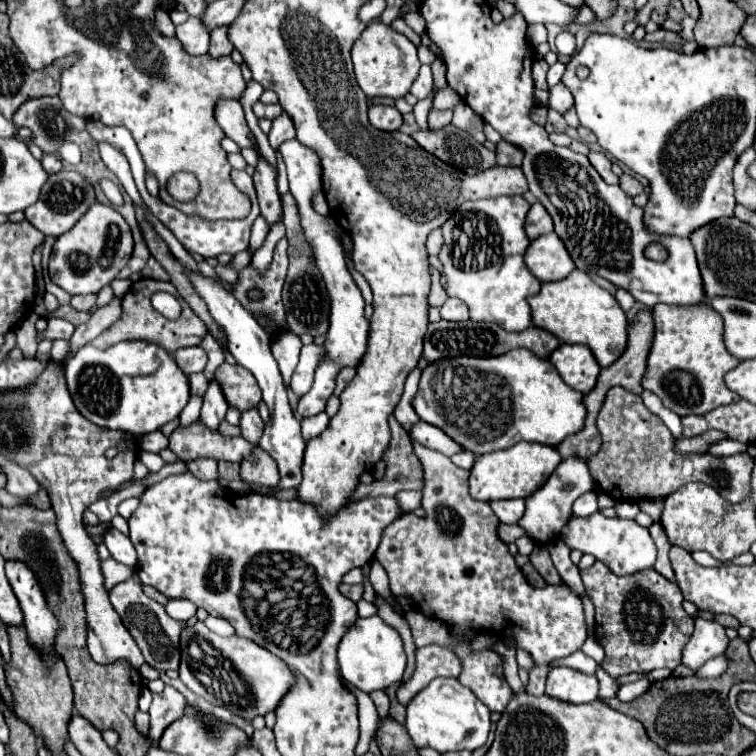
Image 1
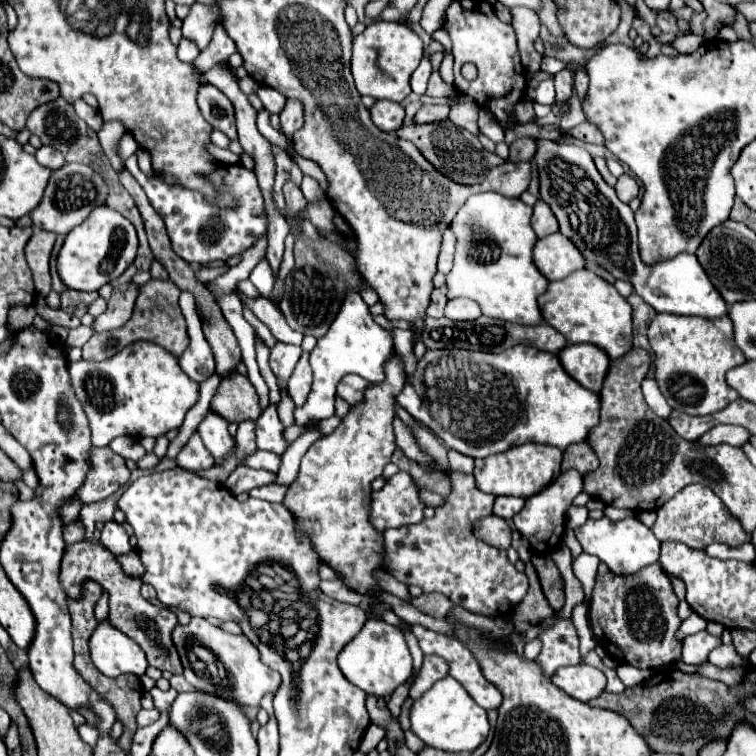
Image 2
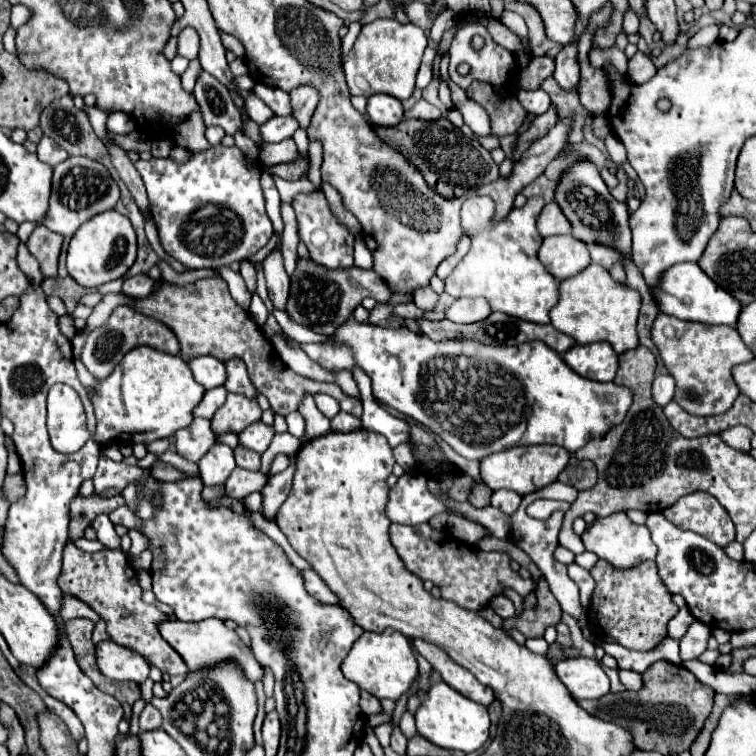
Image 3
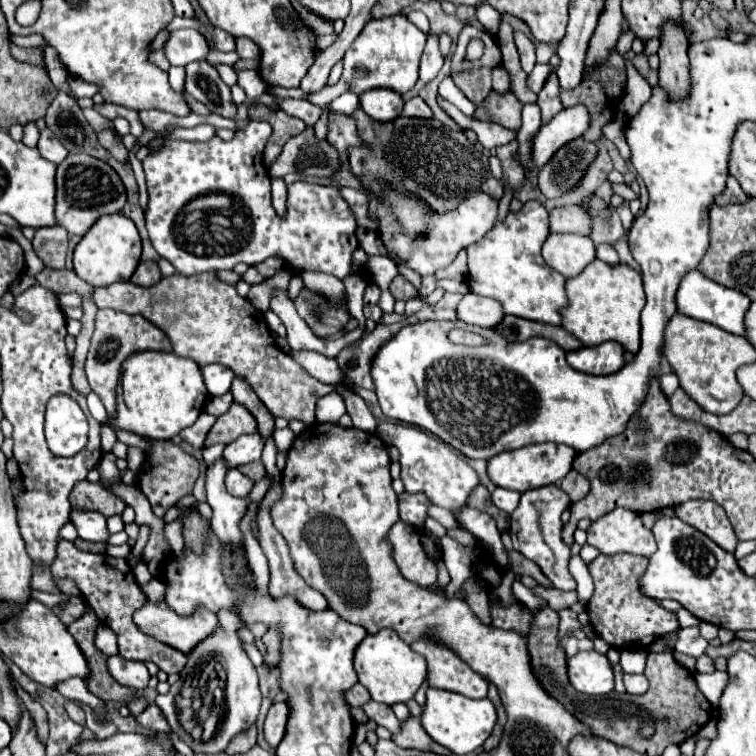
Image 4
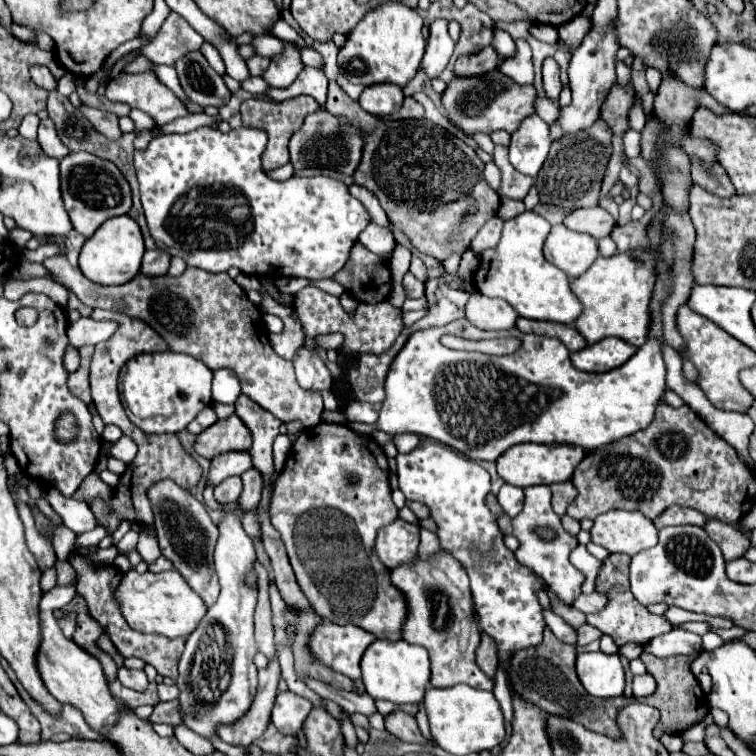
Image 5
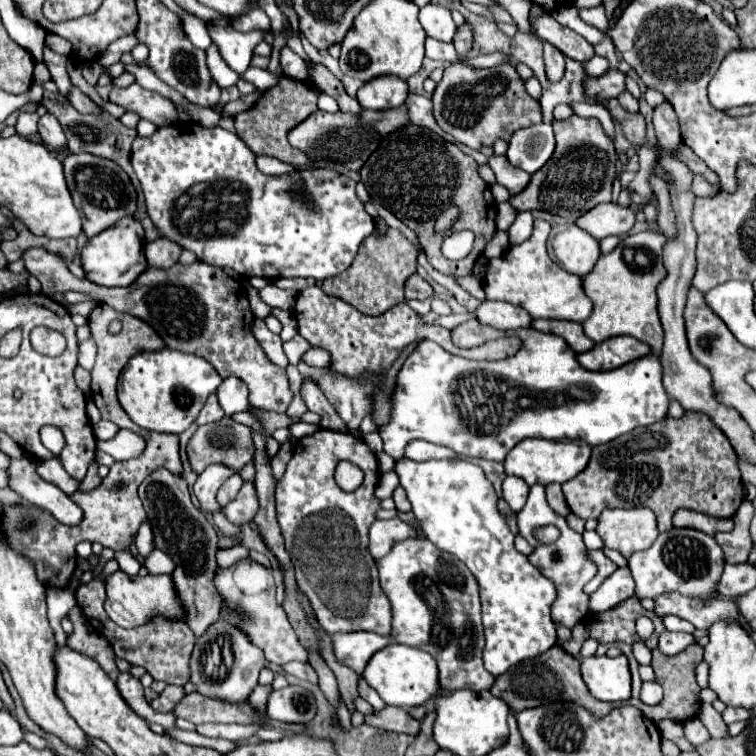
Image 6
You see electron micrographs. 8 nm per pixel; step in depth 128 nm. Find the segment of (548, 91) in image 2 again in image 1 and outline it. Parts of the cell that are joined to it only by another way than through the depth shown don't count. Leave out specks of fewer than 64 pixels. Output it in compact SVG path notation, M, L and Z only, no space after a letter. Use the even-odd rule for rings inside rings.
M556 62L556 64L550 66L550 70L548 70L548 86L550 86L550 88L560 82L564 70L566 70L566 64L562 64L562 62Z

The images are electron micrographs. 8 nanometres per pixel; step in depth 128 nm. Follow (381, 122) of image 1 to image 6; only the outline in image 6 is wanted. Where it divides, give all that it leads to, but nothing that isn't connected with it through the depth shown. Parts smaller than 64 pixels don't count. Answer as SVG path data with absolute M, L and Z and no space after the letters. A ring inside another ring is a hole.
M380 76L366 82L358 90L358 102L364 110L388 110L404 104L408 96L408 84L394 76Z

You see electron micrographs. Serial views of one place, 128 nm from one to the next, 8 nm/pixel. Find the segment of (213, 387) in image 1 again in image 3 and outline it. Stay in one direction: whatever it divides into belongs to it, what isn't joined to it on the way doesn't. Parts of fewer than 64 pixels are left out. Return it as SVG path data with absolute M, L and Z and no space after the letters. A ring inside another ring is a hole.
M214 442L206 456L198 462L202 482L206 486L224 485L235 467L233 449L222 442Z

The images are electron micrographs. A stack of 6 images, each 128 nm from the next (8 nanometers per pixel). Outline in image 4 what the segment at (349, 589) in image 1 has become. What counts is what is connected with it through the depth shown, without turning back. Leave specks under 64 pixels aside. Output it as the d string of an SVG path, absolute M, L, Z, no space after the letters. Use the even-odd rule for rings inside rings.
M276 480L276 482L270 486L270 490L266 492L266 496L260 500L260 508L258 508L258 516L256 516L258 542L260 542L260 548L262 548L264 556L268 558L268 566L270 566L270 594L272 594L272 596L280 596L282 592L288 590L288 592L290 592L292 596L296 596L306 608L324 610L324 608L328 608L328 600L324 598L322 592L318 592L316 588L308 586L306 580L296 572L294 562L292 562L292 558L290 558L290 554L288 554L288 546L286 546L286 542L282 540L280 532L278 532L278 530L274 528L274 524L272 524L270 508L272 508L272 504L276 504L280 498L282 498L282 480Z

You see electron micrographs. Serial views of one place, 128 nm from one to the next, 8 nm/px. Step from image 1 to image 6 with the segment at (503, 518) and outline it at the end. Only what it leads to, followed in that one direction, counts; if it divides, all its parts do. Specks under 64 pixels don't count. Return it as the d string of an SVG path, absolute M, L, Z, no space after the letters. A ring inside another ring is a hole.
M508 476L502 484L502 498L508 502L508 506L512 508L512 512L520 512L526 504L526 496L528 496L528 484L520 478Z

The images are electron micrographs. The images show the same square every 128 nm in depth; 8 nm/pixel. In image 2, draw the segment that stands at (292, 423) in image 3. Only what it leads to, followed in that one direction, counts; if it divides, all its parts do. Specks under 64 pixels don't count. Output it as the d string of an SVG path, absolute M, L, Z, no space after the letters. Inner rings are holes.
M346 290L344 302L340 306L336 320L332 322L326 336L322 336L316 348L310 352L314 384L312 384L312 392L308 394L308 400L302 406L295 408L294 423L302 426L309 420L322 420L334 414L334 394L340 382L336 374L364 374L366 380L380 382L384 376L382 364L388 360L392 352L394 352L394 342L392 342L390 330L384 330L382 326L374 322L366 302L362 300L358 292Z

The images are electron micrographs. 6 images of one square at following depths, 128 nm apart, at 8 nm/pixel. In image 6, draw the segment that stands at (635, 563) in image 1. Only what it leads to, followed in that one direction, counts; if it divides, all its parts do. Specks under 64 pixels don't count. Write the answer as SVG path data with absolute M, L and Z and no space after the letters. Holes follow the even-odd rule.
M650 508L604 510L596 532L606 548L618 550L624 558L650 548L658 536L656 516Z

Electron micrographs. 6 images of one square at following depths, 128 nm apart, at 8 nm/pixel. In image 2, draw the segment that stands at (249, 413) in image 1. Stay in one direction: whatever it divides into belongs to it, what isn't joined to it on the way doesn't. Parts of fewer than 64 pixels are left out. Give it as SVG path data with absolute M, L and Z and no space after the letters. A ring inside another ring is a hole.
M244 420L238 426L238 434L236 434L236 458L238 464L242 464L242 458L252 454L256 450L256 434L254 434L256 422L252 420Z

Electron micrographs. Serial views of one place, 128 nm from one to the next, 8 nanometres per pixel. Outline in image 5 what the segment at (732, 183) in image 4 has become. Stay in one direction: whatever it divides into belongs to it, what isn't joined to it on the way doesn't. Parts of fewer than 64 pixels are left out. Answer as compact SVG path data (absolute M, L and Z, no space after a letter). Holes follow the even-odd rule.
M716 164L712 166L710 170L702 170L702 168L692 168L692 178L698 186L702 186L706 192L714 194L714 196L720 196L720 198L730 198L736 194L726 170Z

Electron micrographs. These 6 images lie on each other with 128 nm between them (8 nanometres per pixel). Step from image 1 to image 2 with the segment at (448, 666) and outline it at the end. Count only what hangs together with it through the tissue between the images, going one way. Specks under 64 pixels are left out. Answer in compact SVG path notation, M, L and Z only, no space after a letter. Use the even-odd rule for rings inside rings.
M424 656L418 678L414 680L414 684L410 688L410 698L412 700L420 698L426 690L432 688L434 682L438 682L444 676L448 676L448 662L440 656Z

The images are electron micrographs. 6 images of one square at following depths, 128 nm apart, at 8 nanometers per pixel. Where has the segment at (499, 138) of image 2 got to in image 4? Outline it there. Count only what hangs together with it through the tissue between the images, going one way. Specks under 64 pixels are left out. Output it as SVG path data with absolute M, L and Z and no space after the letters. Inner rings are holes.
M448 76L440 82L440 88L438 88L438 94L444 96L446 100L450 100L456 108L460 108L468 118L474 120L474 114L476 114L476 106L462 94L462 90L454 84L454 80Z

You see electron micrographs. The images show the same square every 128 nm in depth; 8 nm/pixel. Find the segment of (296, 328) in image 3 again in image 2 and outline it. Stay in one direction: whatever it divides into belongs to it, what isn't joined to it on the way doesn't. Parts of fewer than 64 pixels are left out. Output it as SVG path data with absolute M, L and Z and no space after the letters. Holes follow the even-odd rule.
M260 260L260 264L252 270L250 282L258 288L258 292L264 298L270 298L270 292L272 292L272 286L274 286L274 276L272 276L272 268L266 260Z

